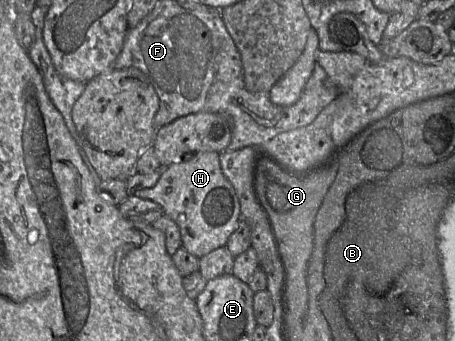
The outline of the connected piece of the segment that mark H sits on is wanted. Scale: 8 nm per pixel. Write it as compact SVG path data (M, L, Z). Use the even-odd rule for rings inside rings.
M198 153L187 161L161 167L160 178L151 188L135 192L141 199L151 200L163 210L163 214L178 226L181 247L201 258L226 245L229 236L240 224L240 204L232 184L222 173L220 153Z

